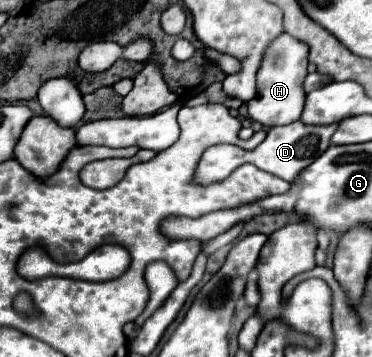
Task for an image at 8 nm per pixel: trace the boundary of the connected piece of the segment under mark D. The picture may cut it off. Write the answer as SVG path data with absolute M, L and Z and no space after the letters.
M295 121L283 127L271 127L267 131L265 141L259 143L257 149L245 151L245 163L253 163L259 169L269 171L291 183L305 167L311 165L313 159L317 159L331 145L331 135L335 133L335 129L337 129L337 123L321 127L321 125L305 125L303 121Z

